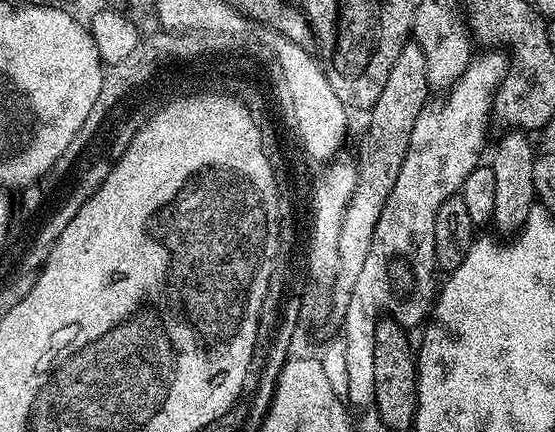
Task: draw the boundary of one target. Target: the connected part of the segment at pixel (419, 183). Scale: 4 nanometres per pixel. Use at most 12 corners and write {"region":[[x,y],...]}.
{"region":[[475,57],[412,128],[344,302],[348,394],[374,401],[376,324],[436,301],[436,212],[480,164],[505,74]]}

